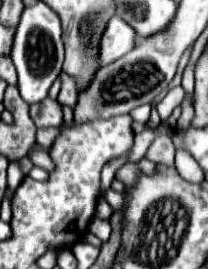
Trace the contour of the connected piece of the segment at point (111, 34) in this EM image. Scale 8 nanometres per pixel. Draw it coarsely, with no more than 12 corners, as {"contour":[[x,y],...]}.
{"contour":[[113,17],[99,41],[99,65],[113,63],[135,43],[135,31]]}

